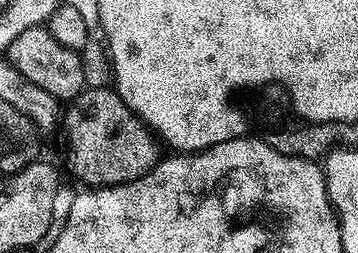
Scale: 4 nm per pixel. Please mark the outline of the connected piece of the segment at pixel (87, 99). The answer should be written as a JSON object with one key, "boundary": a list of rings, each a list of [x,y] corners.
{"boundary":[[[86,87],[63,112],[65,168],[89,188],[110,188],[147,174],[158,162],[158,141],[112,87]]]}

